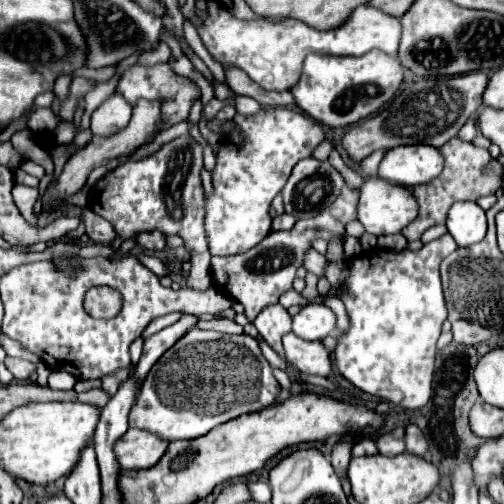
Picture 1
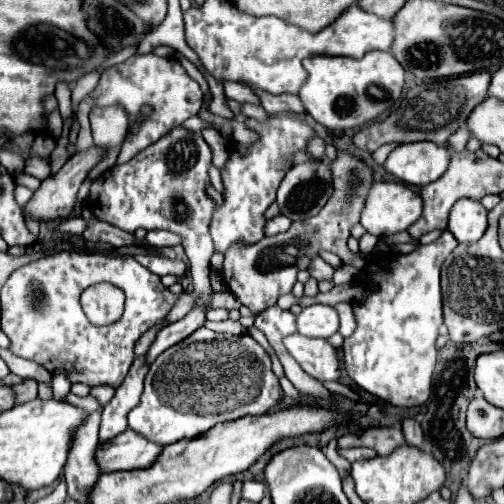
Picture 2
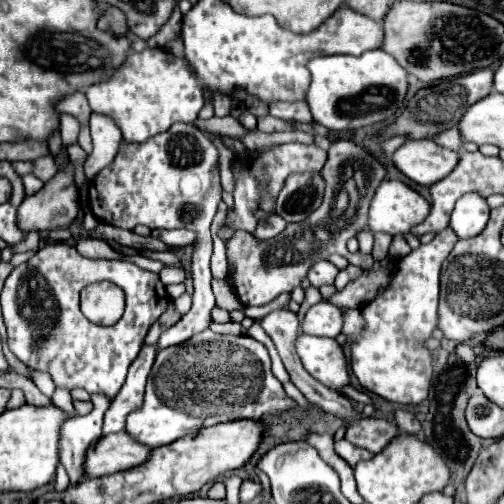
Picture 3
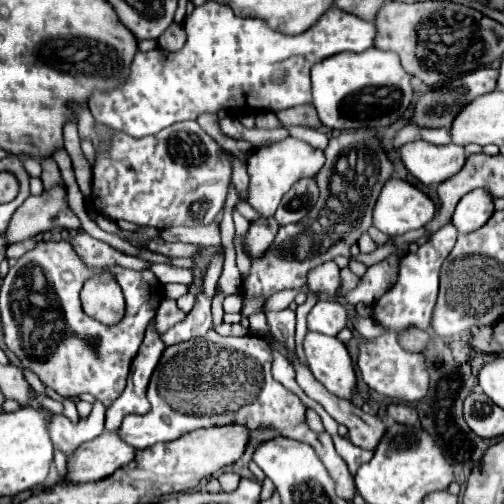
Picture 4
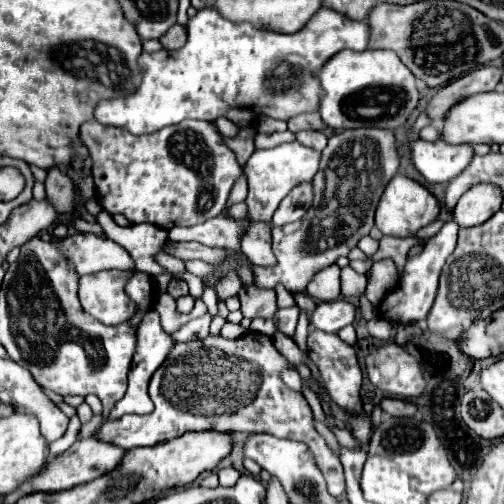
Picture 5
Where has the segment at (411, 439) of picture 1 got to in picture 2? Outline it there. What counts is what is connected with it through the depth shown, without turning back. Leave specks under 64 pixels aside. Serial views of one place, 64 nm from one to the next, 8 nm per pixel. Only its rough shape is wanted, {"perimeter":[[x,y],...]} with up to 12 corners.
{"perimeter":[[414,418],[402,420],[408,444],[422,446],[422,428]]}

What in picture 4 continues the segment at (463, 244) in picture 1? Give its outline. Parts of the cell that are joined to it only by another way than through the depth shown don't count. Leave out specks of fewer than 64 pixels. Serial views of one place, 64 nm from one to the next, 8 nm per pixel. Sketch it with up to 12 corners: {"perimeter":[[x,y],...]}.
{"perimeter":[[476,188],[460,198],[452,224],[460,234],[494,214],[492,194]]}

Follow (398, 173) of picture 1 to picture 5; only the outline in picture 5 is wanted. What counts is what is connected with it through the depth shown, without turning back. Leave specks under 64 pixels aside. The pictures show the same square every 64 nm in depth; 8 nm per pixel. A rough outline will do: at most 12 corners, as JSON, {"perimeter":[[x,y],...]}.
{"perimeter":[[412,142],[412,162],[430,184],[456,178],[470,144]]}

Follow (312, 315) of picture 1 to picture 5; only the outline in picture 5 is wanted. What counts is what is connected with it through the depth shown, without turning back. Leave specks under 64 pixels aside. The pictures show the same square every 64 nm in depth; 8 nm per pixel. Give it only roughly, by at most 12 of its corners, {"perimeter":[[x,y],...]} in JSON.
{"perimeter":[[344,298],[320,302],[312,324],[338,332],[352,324],[356,306]]}

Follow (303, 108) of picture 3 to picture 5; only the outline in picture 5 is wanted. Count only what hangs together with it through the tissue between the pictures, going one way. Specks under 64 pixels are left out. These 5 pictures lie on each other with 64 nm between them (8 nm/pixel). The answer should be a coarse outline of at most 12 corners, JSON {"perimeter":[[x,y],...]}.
{"perimeter":[[318,112],[300,114],[288,122],[288,130],[320,130],[328,126]]}

